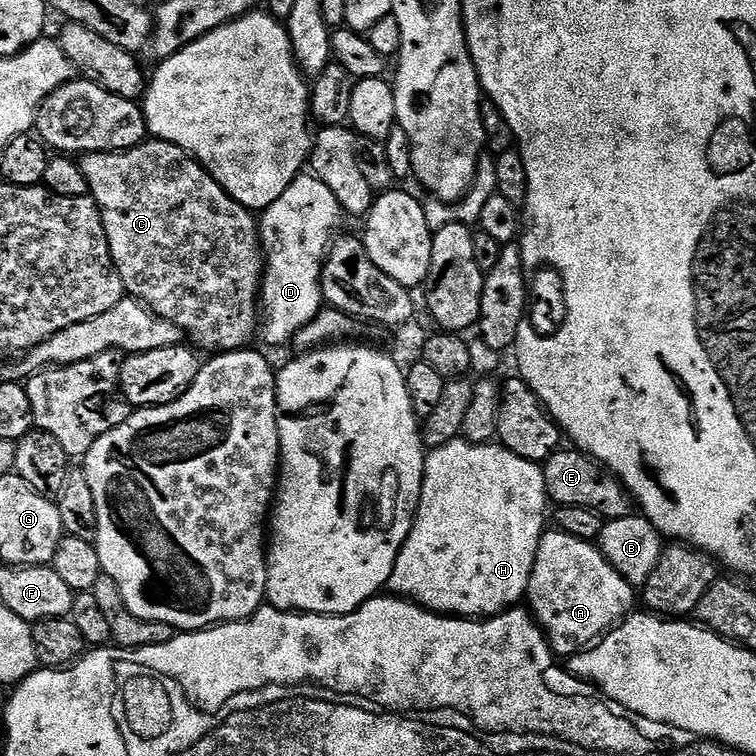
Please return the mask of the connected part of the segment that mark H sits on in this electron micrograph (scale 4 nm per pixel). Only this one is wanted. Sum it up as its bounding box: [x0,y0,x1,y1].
[386,438,550,618]

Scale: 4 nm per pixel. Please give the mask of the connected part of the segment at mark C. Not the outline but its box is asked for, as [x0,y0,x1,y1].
[78,138,266,354]

